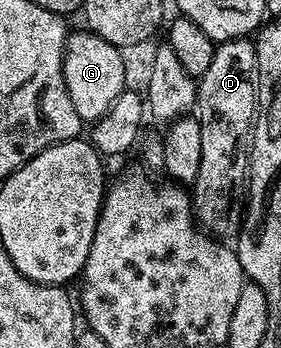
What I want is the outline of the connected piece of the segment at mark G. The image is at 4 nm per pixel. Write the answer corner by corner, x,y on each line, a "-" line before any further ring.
88,30
70,31
65,37
65,57
63,58
63,78
67,94
71,94
71,106
83,122
96,122
113,109
113,103
126,91
125,60
122,49
111,42
103,42

